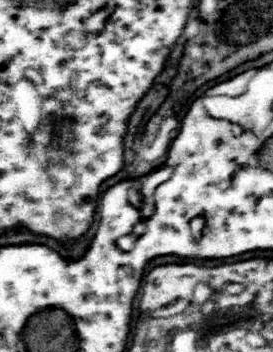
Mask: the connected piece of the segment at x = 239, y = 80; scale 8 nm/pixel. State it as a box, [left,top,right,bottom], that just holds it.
[207,68,255,96]

